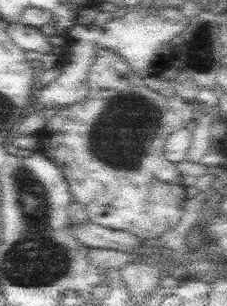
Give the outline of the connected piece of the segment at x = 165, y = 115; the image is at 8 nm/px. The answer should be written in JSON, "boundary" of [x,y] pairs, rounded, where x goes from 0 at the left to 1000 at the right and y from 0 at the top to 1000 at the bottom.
{"boundary":[[[467,157],[432,160],[423,186],[414,186],[414,206],[405,206],[405,225],[396,225],[388,268],[392,304],[370,333],[326,333],[317,346],[291,346],[291,353],[225,369],[220,392],[207,395],[194,418],[159,431],[172,464],[163,487],[185,493],[220,523],[233,523],[247,542],[273,556],[282,578],[300,592],[322,654],[374,673],[396,722],[441,729],[441,739],[471,739],[480,748],[581,758],[581,765],[634,778],[634,788],[696,778],[744,752],[767,748],[767,739],[793,725],[793,712],[802,712],[815,690],[811,660],[824,654],[806,575],[793,556],[784,556],[784,542],[753,523],[740,523],[740,513],[727,507],[727,464],[749,438],[811,418],[828,399],[868,389],[890,340],[828,337],[784,304],[714,310],[670,294],[639,271],[639,261],[581,229],[573,206],[551,190]]]}

